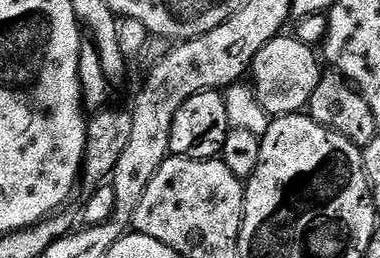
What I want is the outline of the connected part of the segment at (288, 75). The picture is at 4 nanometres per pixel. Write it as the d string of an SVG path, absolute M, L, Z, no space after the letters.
M279 35L275 39L271 39L267 43L267 47L263 47L263 51L259 51L259 55L255 55L251 70L251 84L257 90L259 103L270 115L302 112L308 106L311 95L315 95L315 87L319 87L319 79L323 76L322 62L319 57L319 62L317 62L317 57L313 54L315 53L314 46L305 45L296 35L285 36Z

